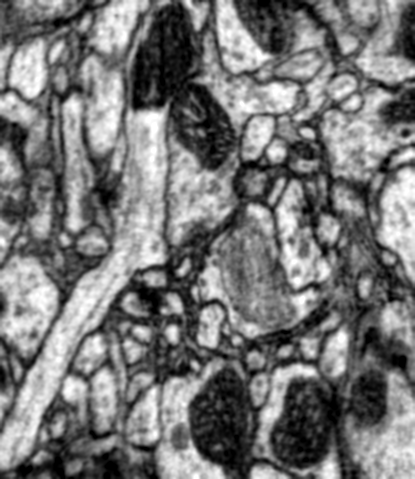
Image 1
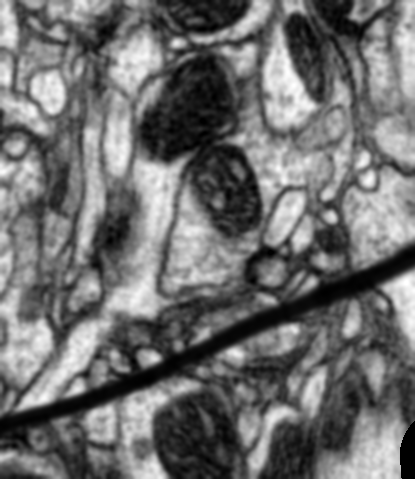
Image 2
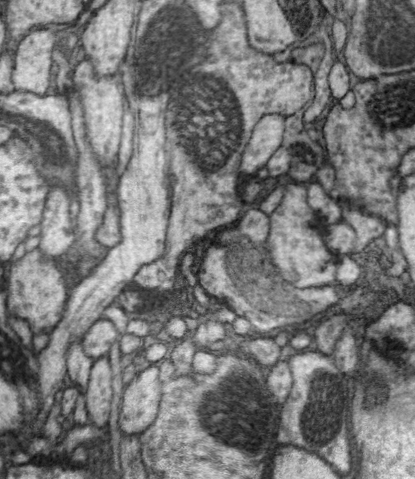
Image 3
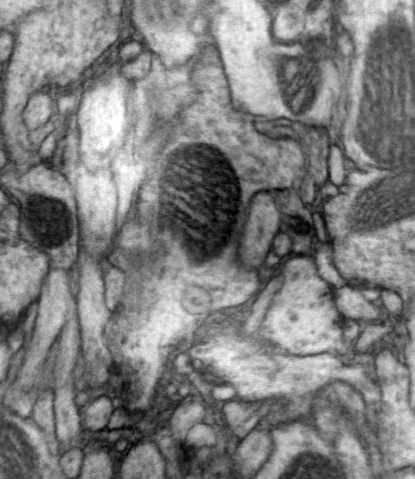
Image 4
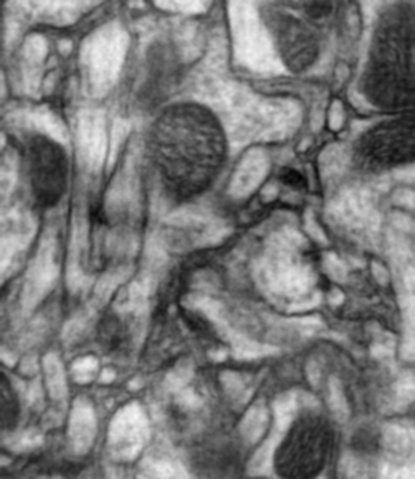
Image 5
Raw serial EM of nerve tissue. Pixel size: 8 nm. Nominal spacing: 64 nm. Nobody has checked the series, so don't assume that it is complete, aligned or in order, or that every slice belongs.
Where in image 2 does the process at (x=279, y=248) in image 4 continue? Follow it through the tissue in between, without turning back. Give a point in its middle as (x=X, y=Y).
(x=304, y=237)

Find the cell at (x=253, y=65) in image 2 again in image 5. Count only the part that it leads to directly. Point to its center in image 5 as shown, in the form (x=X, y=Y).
(x=186, y=34)

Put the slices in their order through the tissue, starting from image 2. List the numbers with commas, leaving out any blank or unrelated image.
2, 1, 3, 5, 4

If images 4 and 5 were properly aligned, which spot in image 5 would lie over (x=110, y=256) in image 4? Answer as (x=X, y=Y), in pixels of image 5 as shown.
(x=99, y=211)

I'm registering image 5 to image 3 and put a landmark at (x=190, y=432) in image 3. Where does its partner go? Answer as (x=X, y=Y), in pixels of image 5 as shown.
(x=172, y=467)

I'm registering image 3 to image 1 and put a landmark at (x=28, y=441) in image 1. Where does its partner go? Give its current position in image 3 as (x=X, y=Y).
(x=42, y=423)

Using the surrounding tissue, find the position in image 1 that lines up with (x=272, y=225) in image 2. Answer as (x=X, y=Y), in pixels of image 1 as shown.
(x=247, y=142)

